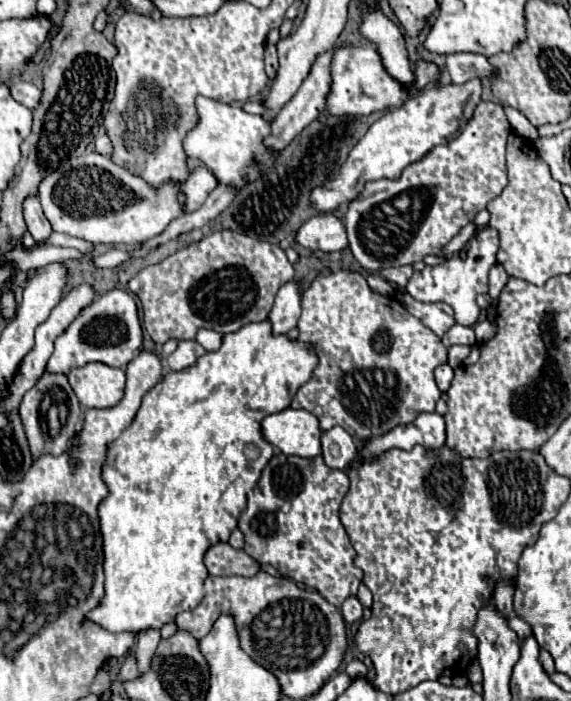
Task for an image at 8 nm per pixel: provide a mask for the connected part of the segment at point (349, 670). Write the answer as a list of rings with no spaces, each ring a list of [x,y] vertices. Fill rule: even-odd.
[[[358,659],[351,661],[346,667],[346,673],[354,678],[364,678],[368,673],[367,667]]]

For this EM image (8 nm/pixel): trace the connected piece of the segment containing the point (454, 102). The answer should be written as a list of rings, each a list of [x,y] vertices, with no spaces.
[[[480,79],[466,81],[464,85],[438,85],[426,87],[422,93],[412,95],[400,109],[388,111],[382,119],[370,125],[368,133],[358,141],[350,151],[340,173],[328,181],[324,187],[318,187],[310,193],[310,201],[318,211],[336,211],[342,203],[348,203],[358,197],[366,181],[374,179],[398,179],[402,169],[414,161],[420,161],[430,149],[440,143],[448,143],[462,129],[468,113],[474,113],[480,103],[482,83]]]

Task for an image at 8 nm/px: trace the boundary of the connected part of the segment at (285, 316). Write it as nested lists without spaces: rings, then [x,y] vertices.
[[[294,279],[282,285],[282,289],[276,295],[276,303],[268,315],[274,333],[288,333],[292,327],[296,327],[302,311],[302,293],[304,293],[302,281]]]

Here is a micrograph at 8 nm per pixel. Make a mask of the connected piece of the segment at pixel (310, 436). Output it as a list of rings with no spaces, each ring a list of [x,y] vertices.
[[[284,409],[280,413],[266,415],[262,421],[262,433],[266,441],[278,447],[284,455],[298,455],[312,459],[322,453],[320,423],[318,417],[304,409]]]

